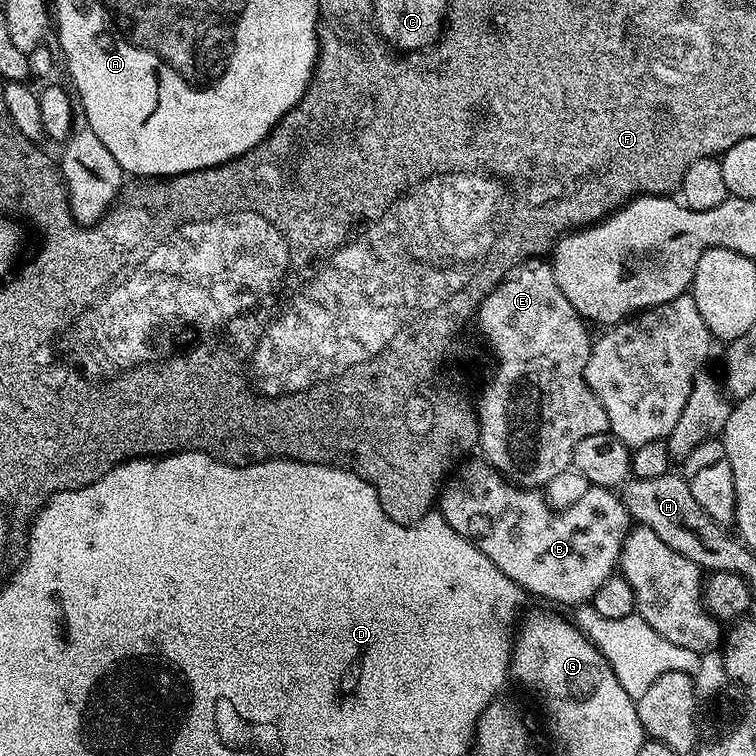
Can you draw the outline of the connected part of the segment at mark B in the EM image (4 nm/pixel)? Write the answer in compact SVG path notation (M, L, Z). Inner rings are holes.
M468 458L447 477L438 497L438 512L458 534L462 534L525 593L553 600L556 604L580 606L617 571L624 537L630 531L630 517L623 499L615 491L590 486L586 494L569 508L554 510L545 493L521 488L501 476L487 460Z

